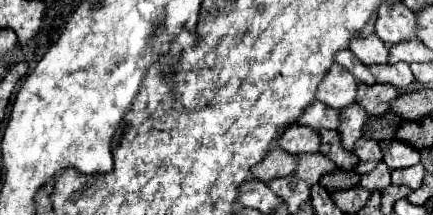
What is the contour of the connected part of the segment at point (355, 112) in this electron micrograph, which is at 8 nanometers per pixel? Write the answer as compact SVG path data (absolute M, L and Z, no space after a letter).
M353 103L345 111L341 111L341 127L339 127L339 133L341 133L343 147L347 151L351 151L355 147L355 143L363 137L365 121L367 121L367 113L357 103Z

